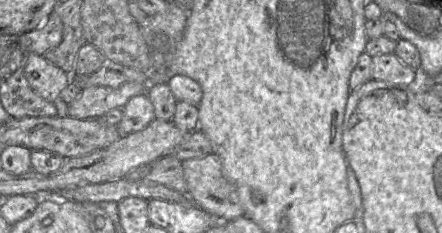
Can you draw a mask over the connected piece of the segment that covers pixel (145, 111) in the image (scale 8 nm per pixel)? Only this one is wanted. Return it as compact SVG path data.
M148 94L132 97L123 107L123 117L117 124L121 135L138 132L147 127L155 119L153 104Z

